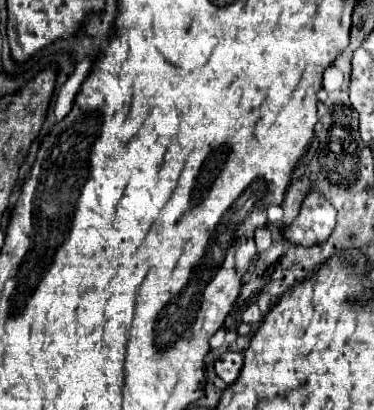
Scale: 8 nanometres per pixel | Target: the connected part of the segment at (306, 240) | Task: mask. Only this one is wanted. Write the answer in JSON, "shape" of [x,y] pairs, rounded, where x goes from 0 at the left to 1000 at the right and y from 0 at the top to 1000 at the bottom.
{"shape":[[[826,463],[805,498],[799,527],[757,556],[757,576],[778,595],[810,605],[853,600],[885,576],[896,556],[896,527],[901,512],[885,502],[885,493],[869,488],[858,468]]]}

